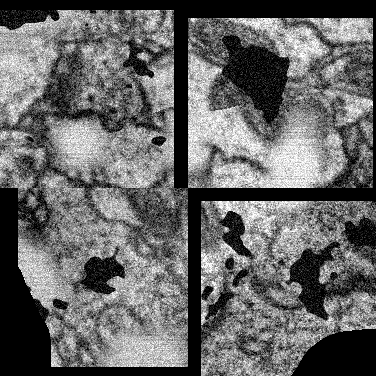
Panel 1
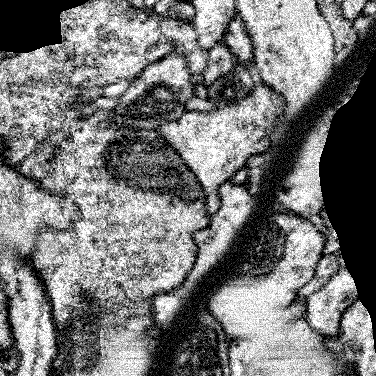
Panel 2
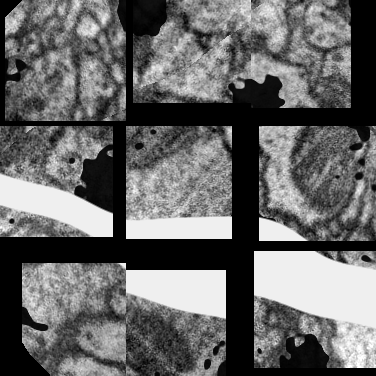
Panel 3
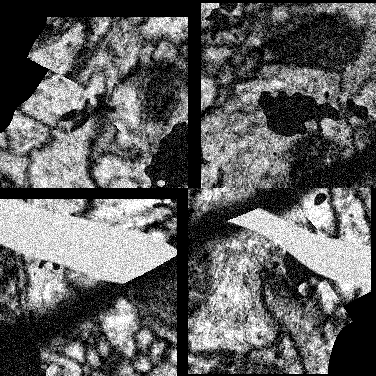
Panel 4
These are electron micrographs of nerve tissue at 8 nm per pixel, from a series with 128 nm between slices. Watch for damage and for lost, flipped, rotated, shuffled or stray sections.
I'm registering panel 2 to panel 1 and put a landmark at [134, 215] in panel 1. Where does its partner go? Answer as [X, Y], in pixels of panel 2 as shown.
[119, 102]

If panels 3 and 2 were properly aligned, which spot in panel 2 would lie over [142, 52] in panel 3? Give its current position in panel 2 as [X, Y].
[228, 87]

